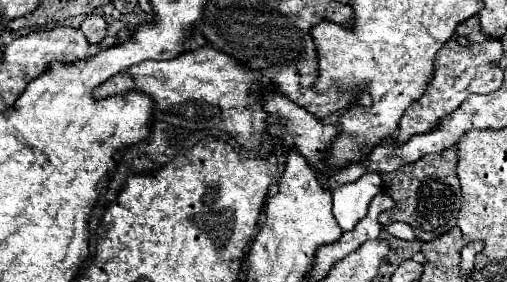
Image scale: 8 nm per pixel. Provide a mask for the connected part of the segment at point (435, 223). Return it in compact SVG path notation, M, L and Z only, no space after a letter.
M448 147L448 151L440 151L436 155L424 155L416 163L400 167L392 173L380 173L382 191L394 199L394 207L380 215L382 225L390 225L394 221L408 223L416 231L416 239L426 243L432 241L456 225L456 215L460 211L460 183L456 175L456 159L458 147Z

